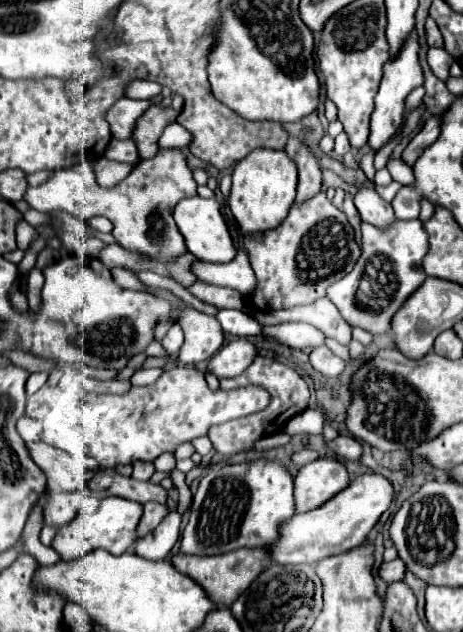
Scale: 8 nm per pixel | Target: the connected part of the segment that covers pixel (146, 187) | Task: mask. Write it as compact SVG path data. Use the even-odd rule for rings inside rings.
M159 150L155 158L141 160L133 168L133 172L115 188L109 188L109 190L99 188L95 182L93 166L87 162L81 162L77 166L53 172L51 178L37 188L27 188L23 198L31 208L39 212L67 210L81 220L101 214L113 222L111 234L115 236L121 248L133 254L149 256L151 260L169 264L177 256L183 256L187 252L185 240L181 232L175 228L175 222L171 216L177 200L183 196L193 196L197 190L197 184L185 184L185 190L183 190L183 180L193 180L193 174L185 162L185 156L179 150Z

